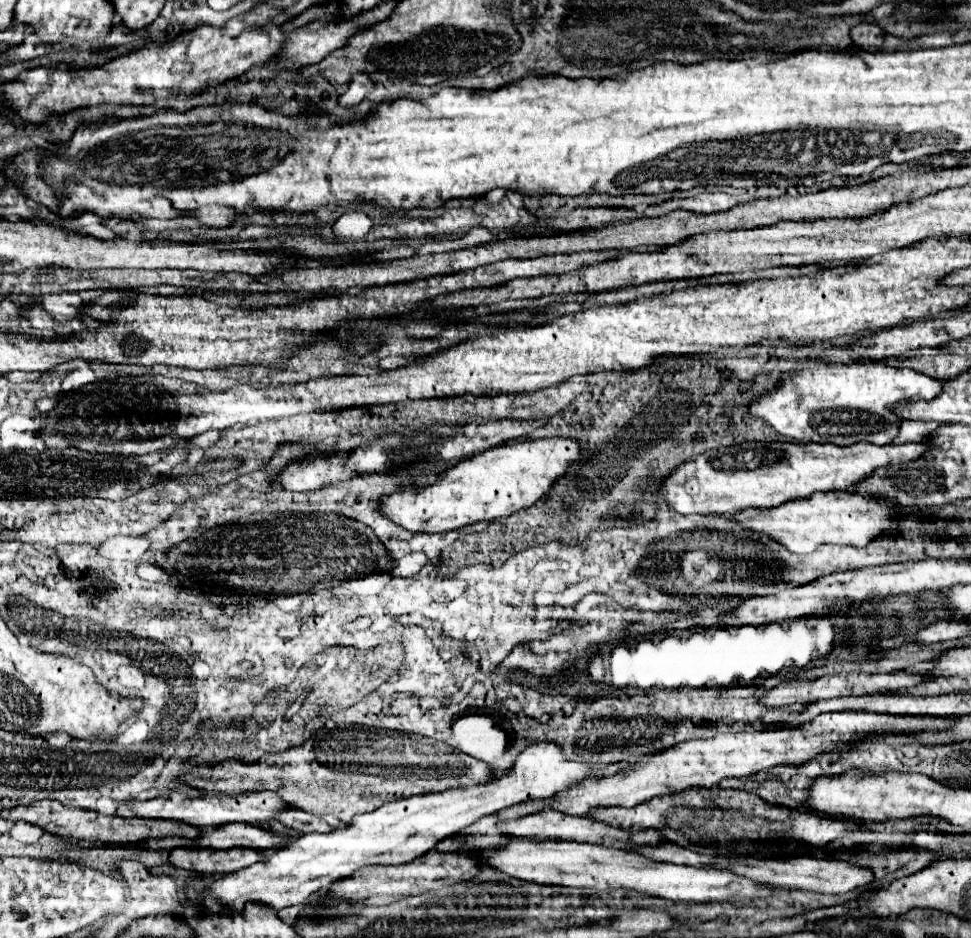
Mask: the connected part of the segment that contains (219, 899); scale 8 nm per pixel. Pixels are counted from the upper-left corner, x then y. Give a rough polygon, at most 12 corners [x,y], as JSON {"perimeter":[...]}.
{"perimeter":[[533,744],[491,784],[401,798],[211,882],[205,908],[303,906],[483,816],[599,774]]}

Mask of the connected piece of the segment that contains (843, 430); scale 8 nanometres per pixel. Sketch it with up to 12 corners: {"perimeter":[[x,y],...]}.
{"perimeter":[[805,360],[749,412],[793,442],[889,444],[911,368]]}

